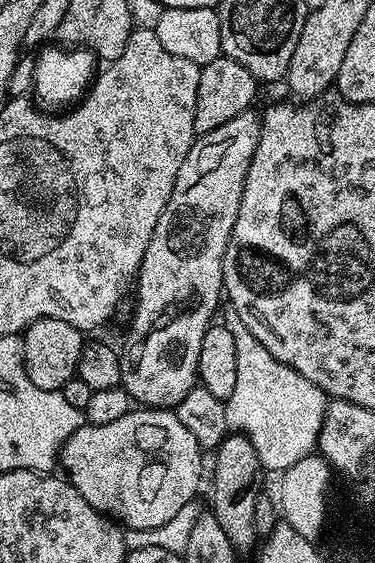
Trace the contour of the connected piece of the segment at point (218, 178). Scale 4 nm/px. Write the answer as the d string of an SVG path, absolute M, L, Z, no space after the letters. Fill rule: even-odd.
M248 111L237 115L237 119L229 119L229 123L225 123L221 127L217 127L217 131L209 131L208 133L196 136L195 141L191 144L191 150L189 155L185 155L185 163L181 163L181 171L177 171L177 183L173 183L173 195L169 195L169 203L165 203L165 211L161 211L161 219L157 219L157 227L153 227L153 239L149 239L149 247L145 247L145 255L141 259L139 264L139 272L137 274L137 286L139 285L139 302L135 305L135 318L131 321L131 330L127 333L127 342L121 345L121 352L119 355L119 362L121 363L121 388L128 394L131 401L136 406L146 407L149 409L169 409L174 410L177 405L181 404L182 400L189 395L192 388L197 385L197 378L199 375L199 356L201 355L201 339L205 339L205 331L216 320L217 314L220 312L221 304L219 305L219 297L224 296L223 292L223 260L225 259L225 251L227 250L227 244L229 239L233 235L233 223L237 223L237 215L241 211L241 195L245 191L245 177L249 171L249 163L253 163L253 153L257 151L257 145L259 143L259 127L261 124L261 117L258 112Z

